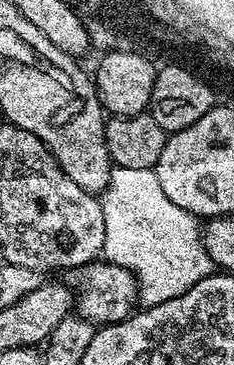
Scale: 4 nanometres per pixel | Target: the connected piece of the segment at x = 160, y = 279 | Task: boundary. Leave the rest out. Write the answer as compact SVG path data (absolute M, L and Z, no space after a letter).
M112 168L110 181L100 194L99 200L105 216L105 245L102 256L108 262L131 271L139 288L138 300L142 306L164 304L173 297L183 296L197 281L202 280L199 277L199 269L208 253L198 238L189 239L189 227L183 223L186 212L179 205L174 205L162 192L154 168L149 170Z

